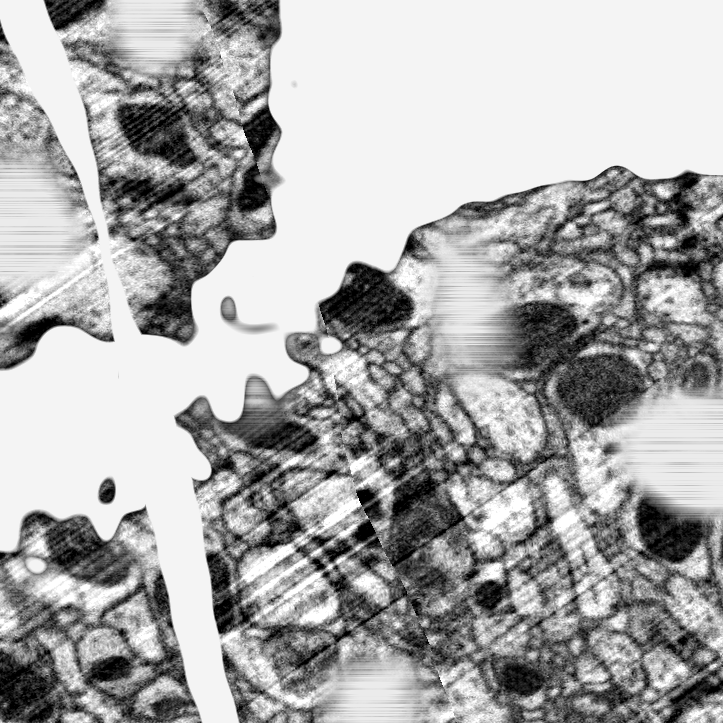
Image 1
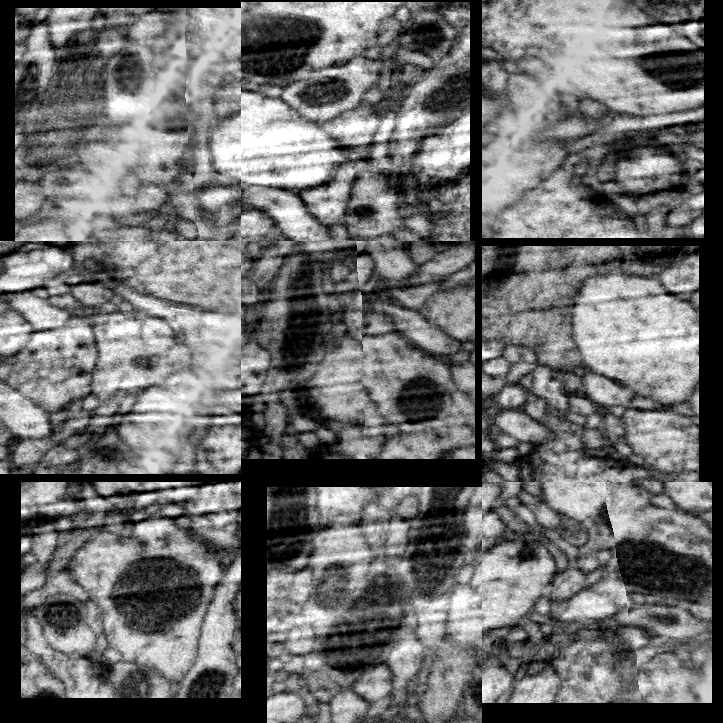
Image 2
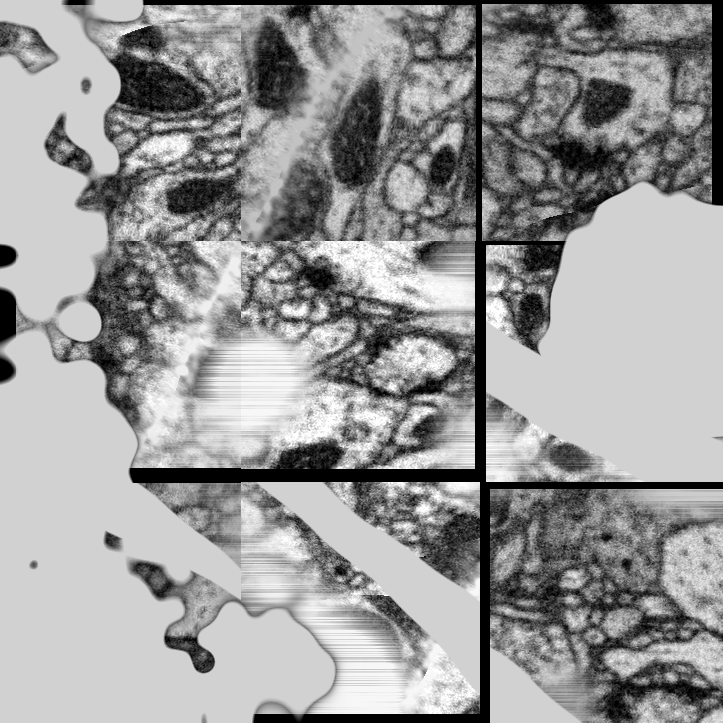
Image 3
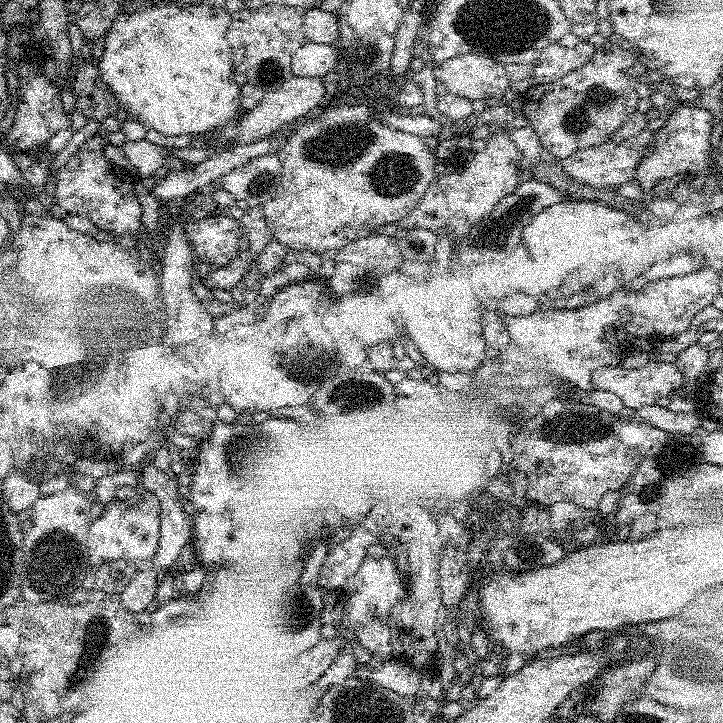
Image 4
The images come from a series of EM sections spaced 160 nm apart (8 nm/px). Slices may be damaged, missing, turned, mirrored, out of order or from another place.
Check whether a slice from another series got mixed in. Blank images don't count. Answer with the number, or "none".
none

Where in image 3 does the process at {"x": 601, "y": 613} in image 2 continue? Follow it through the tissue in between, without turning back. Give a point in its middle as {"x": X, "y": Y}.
{"x": 158, "y": 150}

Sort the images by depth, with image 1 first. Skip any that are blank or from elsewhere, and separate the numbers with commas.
1, 3, 2, 4

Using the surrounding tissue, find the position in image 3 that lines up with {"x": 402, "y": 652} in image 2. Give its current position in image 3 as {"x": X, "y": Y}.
{"x": 329, "y": 235}

